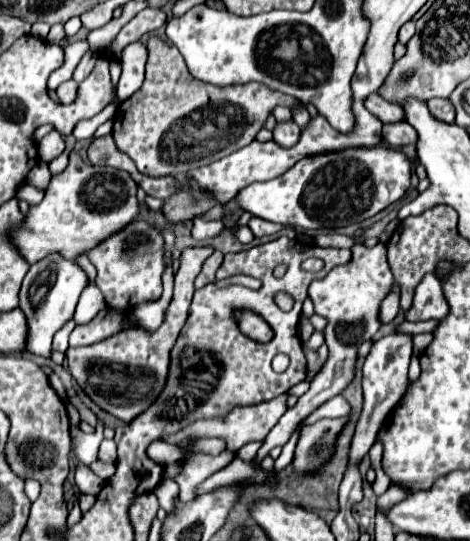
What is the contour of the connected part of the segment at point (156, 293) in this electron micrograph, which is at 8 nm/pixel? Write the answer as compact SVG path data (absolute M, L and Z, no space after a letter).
M134 219L124 229L116 231L94 249L88 251L90 263L96 267L96 287L102 291L108 309L126 313L136 309L140 303L156 301L162 295L162 273L166 269L164 261L164 237L146 219Z

